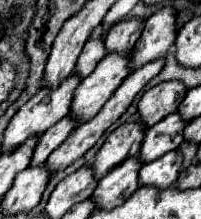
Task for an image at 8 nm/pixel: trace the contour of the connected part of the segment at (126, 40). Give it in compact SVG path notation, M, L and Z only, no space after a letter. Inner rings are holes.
M126 20L126 22L118 22L116 26L110 28L106 40L104 40L104 46L106 46L106 52L112 54L128 54L136 40L140 38L140 32L144 28L144 22L142 20Z

